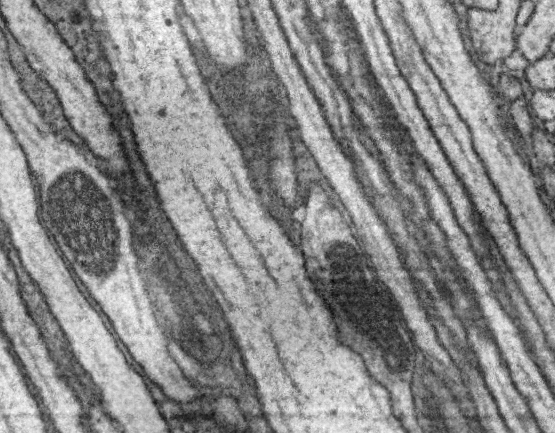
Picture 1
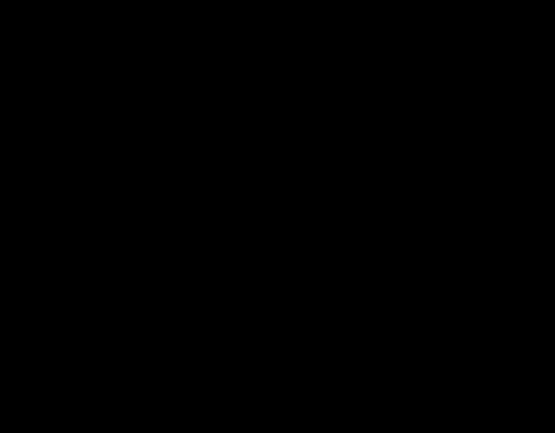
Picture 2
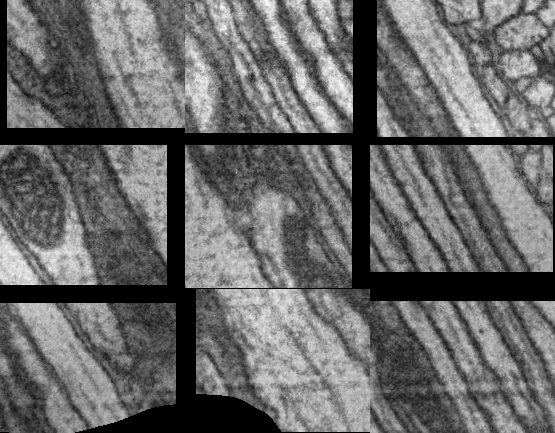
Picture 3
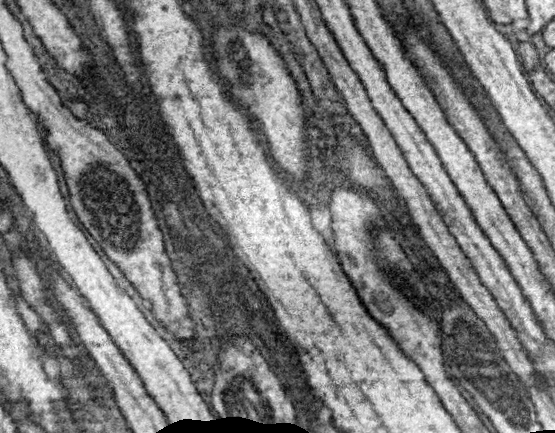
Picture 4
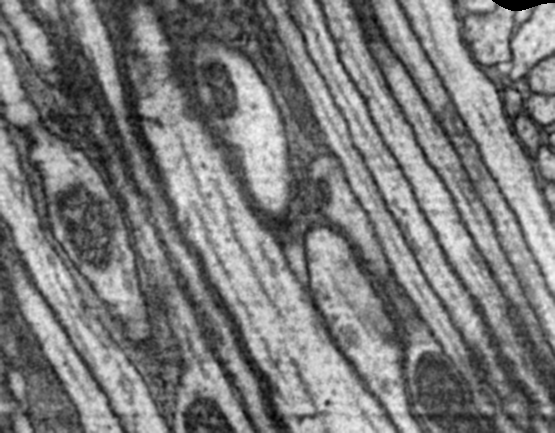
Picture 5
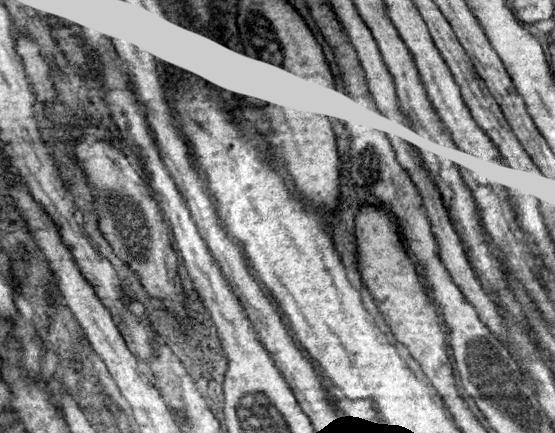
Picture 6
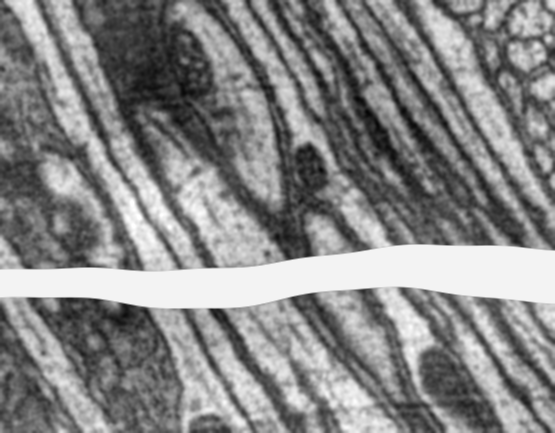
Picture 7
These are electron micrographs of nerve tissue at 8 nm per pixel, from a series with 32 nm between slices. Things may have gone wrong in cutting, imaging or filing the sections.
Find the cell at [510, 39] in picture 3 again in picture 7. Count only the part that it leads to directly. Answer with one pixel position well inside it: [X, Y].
[529, 20]

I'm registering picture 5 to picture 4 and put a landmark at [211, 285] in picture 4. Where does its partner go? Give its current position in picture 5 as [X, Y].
[181, 309]

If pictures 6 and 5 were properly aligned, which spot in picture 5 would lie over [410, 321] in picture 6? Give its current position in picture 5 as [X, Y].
[362, 338]

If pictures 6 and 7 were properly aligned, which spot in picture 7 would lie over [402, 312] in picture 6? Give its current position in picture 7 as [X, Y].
[353, 328]

